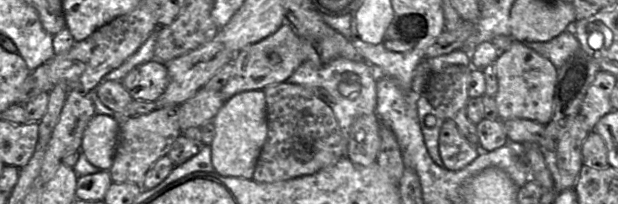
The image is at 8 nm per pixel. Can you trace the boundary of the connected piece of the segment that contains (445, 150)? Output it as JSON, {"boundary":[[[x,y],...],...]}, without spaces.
{"boundary":[[[444,121],[439,134],[439,153],[446,169],[461,170],[474,161],[480,152],[486,151],[473,146],[461,134],[454,121]]]}

